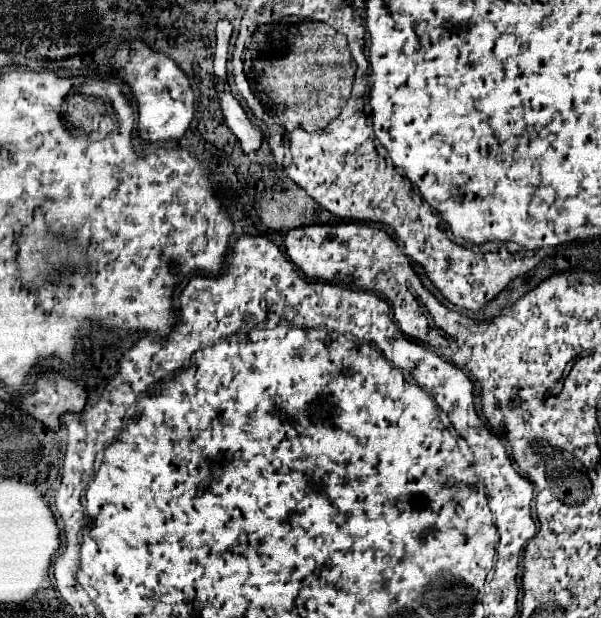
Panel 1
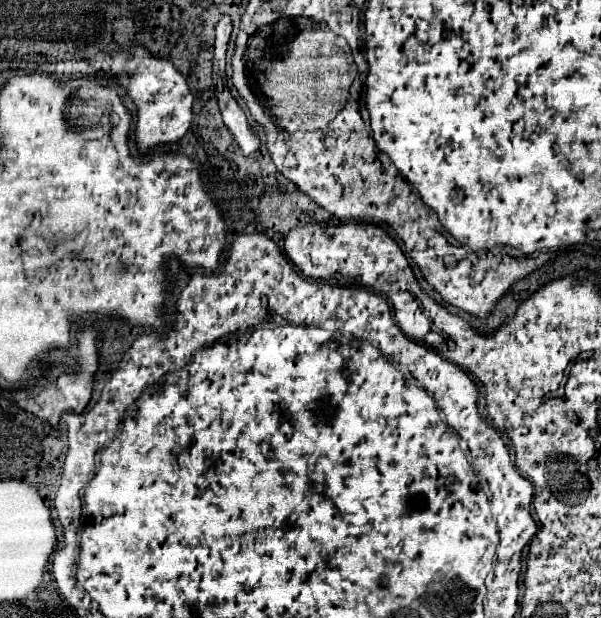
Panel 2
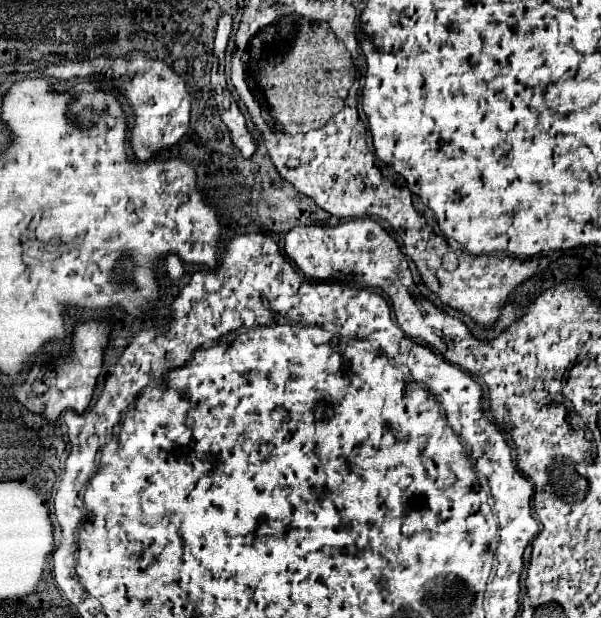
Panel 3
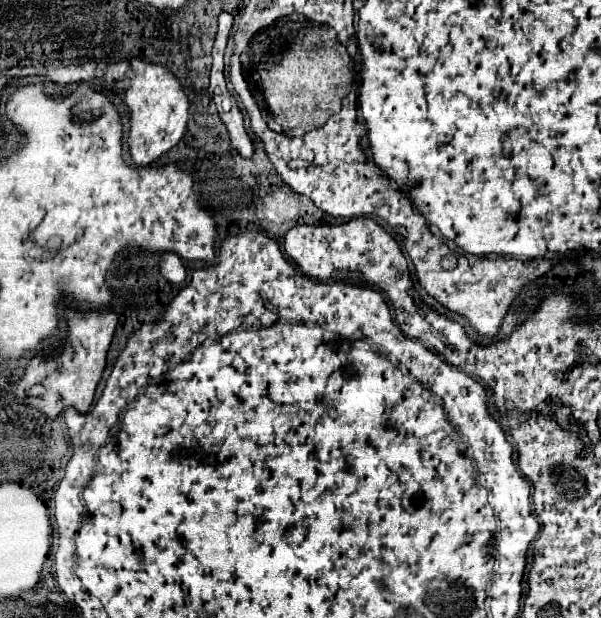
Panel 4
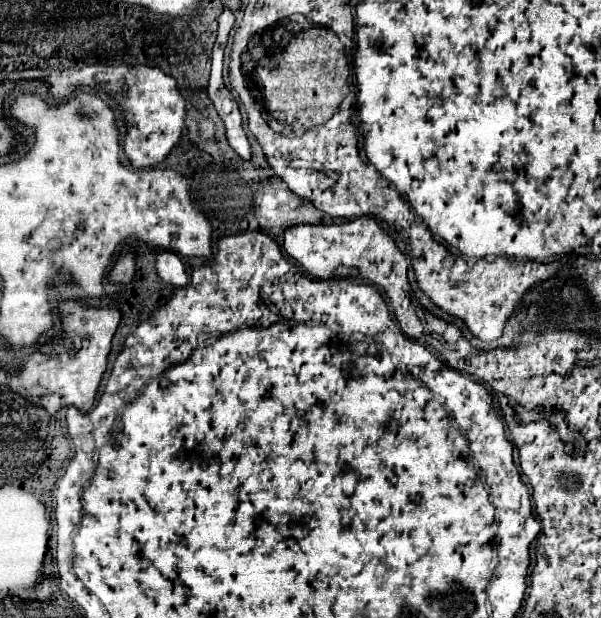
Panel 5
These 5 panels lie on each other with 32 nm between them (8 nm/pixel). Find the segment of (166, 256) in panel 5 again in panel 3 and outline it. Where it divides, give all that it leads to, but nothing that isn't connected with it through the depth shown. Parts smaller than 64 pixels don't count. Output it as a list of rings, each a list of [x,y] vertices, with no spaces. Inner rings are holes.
[[[168,254],[168,256],[164,258],[162,268],[164,268],[164,274],[166,274],[168,278],[172,278],[172,280],[180,280],[180,278],[184,276],[182,260],[180,260],[176,254]]]

